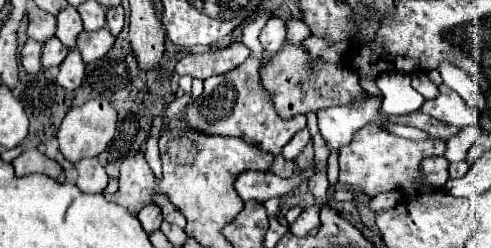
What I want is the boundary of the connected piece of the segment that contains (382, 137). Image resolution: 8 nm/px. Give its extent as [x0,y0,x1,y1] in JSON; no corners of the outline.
[338,125,446,197]

